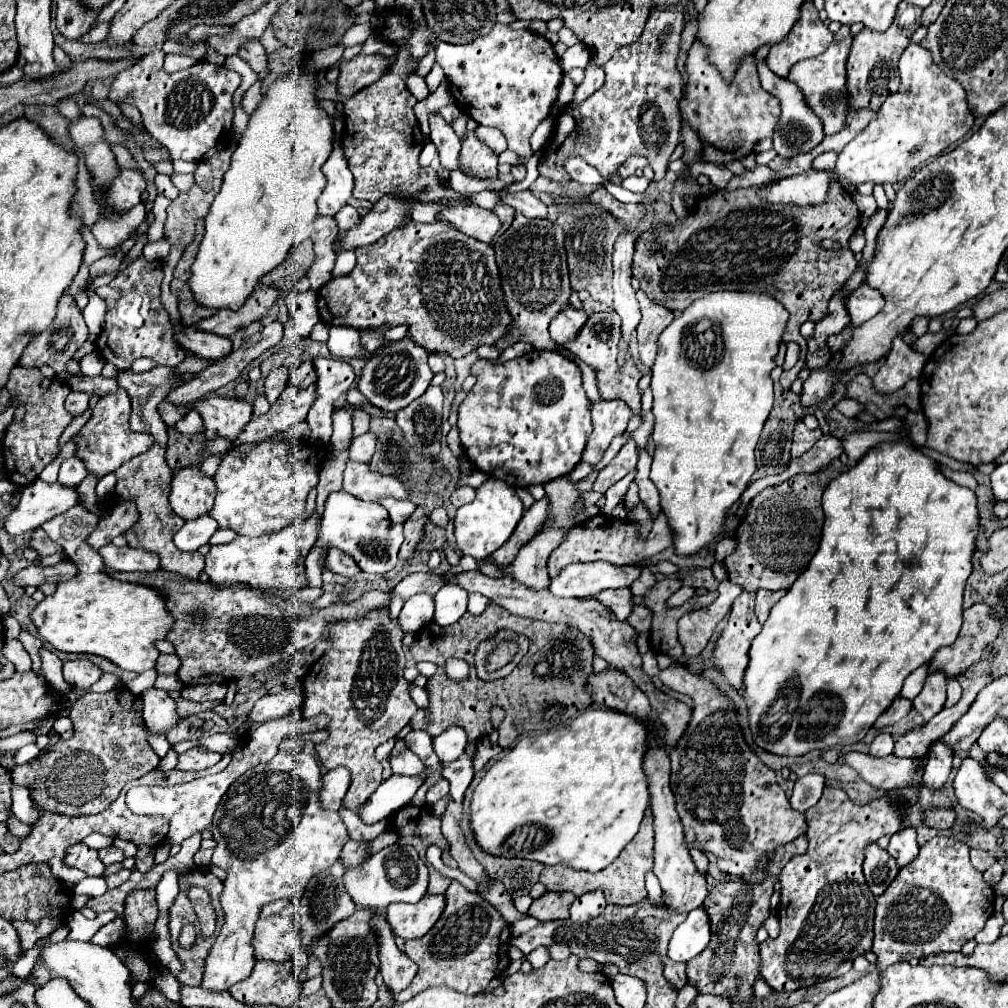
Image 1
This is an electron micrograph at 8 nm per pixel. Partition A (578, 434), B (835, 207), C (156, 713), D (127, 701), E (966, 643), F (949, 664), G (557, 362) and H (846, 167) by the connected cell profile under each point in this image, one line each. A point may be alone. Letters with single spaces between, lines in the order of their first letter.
A G
B
C
D
E F
H

